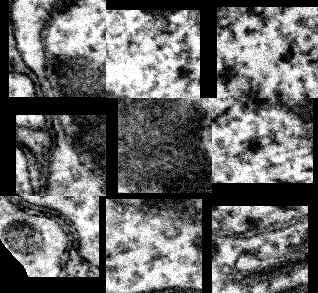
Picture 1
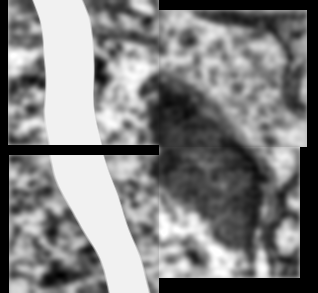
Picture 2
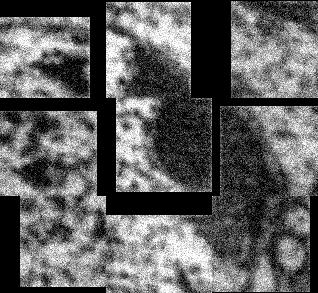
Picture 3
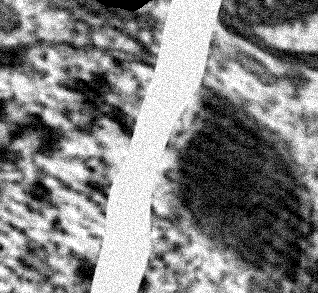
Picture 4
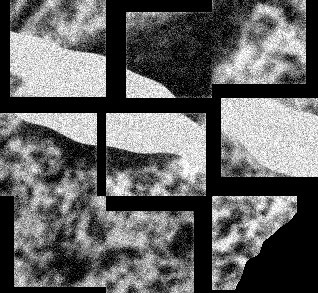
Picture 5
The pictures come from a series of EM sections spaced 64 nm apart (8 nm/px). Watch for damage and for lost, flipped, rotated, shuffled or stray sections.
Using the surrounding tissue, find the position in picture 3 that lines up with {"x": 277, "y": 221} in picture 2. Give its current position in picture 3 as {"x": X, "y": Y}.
{"x": 277, "y": 233}

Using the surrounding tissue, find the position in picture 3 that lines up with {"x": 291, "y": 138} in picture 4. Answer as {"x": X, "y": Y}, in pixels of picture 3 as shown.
{"x": 259, "y": 86}

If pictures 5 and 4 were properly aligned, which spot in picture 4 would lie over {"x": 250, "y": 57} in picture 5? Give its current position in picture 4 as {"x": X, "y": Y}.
{"x": 245, "y": 288}

